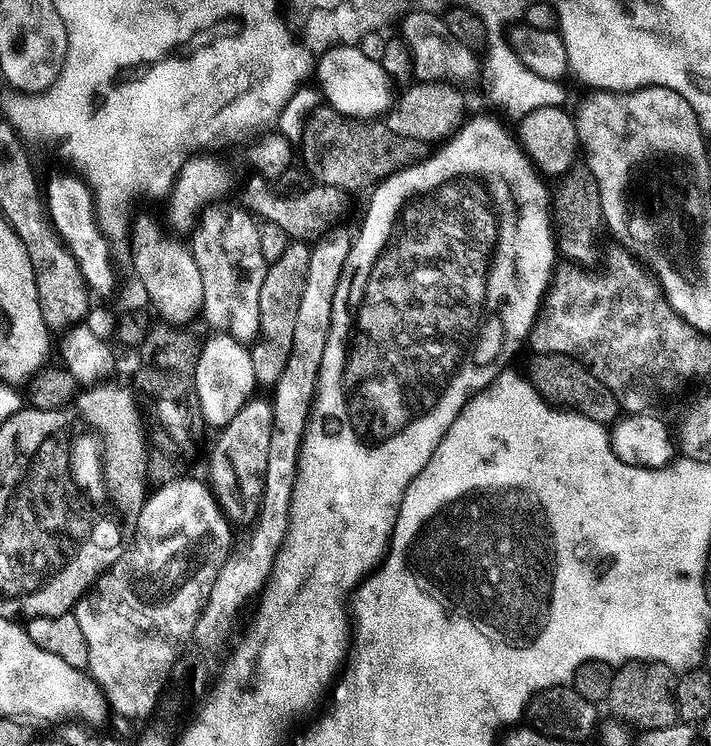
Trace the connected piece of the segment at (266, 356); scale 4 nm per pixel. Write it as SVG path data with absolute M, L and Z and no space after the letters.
M289 242L278 259L269 263L264 269L262 288L258 294L260 331L250 344L254 362L254 378L261 389L271 389L282 374L282 366L286 364L294 336L294 318L298 318L298 302L302 302L302 286L306 286L309 251L307 243Z

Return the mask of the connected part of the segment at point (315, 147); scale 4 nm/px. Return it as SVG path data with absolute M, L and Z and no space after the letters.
M327 106L318 107L308 115L298 141L298 154L300 150L304 159L303 171L315 183L330 184L341 190L379 184L390 174L415 164L425 155L424 148L425 141L402 138L402 134L394 134L379 119L343 116Z

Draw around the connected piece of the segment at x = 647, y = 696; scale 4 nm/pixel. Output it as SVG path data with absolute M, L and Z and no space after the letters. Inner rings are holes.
M630 660L626 664L619 665L613 671L612 681L610 682L610 694L608 695L607 707L612 707L611 715L621 720L624 724L633 729L647 730L650 728L665 728L677 723L676 714L676 682L678 676L673 668L666 666L662 662L653 660Z

